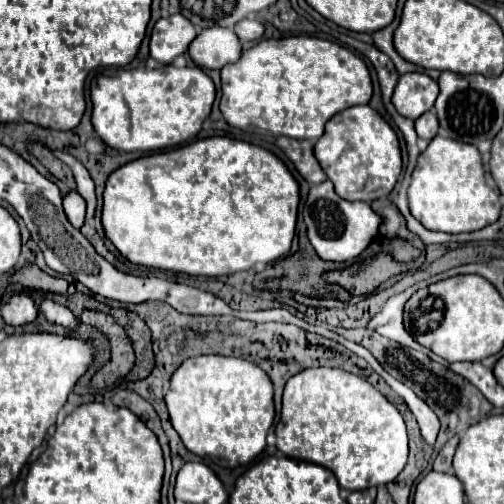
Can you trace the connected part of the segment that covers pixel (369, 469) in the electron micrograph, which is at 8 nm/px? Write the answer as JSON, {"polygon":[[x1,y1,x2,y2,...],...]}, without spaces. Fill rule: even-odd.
{"polygon":[[326,366,306,368,286,382,282,414,280,422,276,424,276,448,284,456,314,462,332,470,340,488,344,490,364,490,370,486,388,484,400,474,408,458,406,424,394,404,390,404,366,378,342,368]]}

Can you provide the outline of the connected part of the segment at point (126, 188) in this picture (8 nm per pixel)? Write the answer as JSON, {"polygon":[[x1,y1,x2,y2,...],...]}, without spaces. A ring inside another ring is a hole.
{"polygon":[[214,136,151,153,114,170,104,188,102,226,106,238,132,264,216,278,284,256,292,246,298,202,298,182,278,156,242,140]]}

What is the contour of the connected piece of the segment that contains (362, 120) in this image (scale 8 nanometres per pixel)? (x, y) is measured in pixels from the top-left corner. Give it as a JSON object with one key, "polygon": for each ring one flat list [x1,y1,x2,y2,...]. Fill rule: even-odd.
{"polygon":[[352,106,350,110,336,114,326,124,326,134,314,144,314,156,332,180,336,194,346,200,372,202,388,196,402,170,398,136,370,106]]}

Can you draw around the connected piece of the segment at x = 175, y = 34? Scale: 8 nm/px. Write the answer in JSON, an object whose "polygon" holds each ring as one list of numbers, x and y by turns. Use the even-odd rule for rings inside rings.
{"polygon":[[182,14,160,18,150,36,150,56,160,64,170,64,190,46,194,36,194,26]]}

